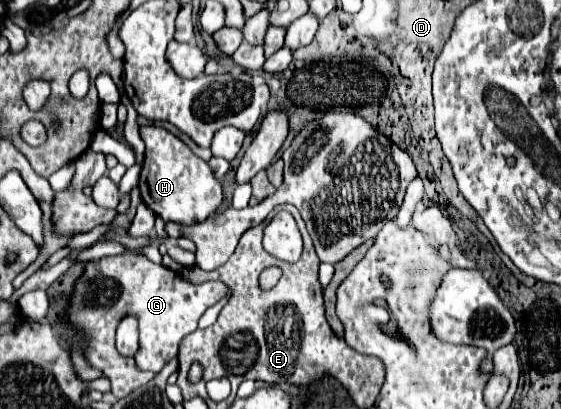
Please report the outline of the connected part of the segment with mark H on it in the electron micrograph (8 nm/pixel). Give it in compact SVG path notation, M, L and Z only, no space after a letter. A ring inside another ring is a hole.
M140 127L140 137L146 143L146 159L142 165L138 185L142 187L144 203L164 221L192 225L208 219L208 215L212 215L224 199L222 185L216 179L216 175L212 175L208 163L196 157L186 143L182 143L164 127Z

